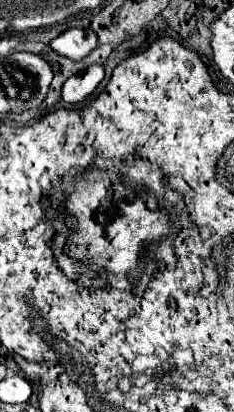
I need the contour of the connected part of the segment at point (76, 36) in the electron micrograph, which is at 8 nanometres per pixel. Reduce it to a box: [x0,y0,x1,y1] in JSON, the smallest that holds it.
[51,27,97,59]

